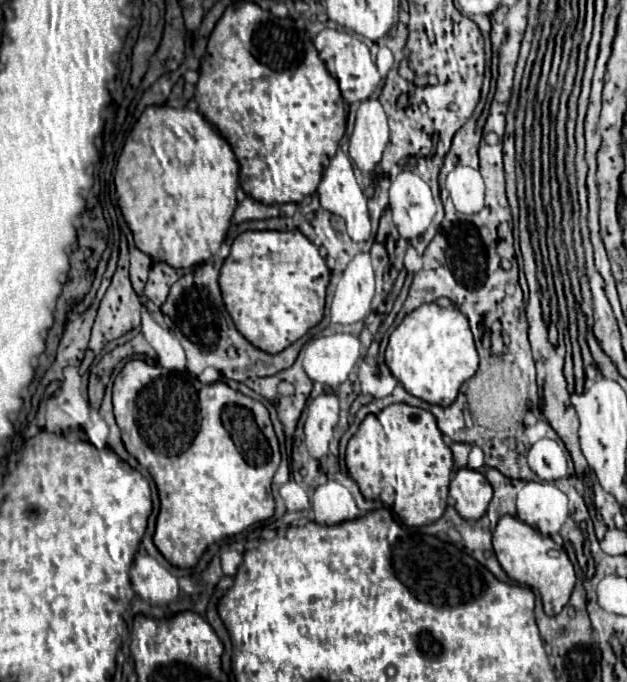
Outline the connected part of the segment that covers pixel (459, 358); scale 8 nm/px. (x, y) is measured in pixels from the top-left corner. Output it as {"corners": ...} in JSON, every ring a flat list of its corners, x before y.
{"corners":[[423,304,405,316,389,338,385,362,409,394,439,406,453,404,461,384,469,380,479,366,467,316,455,306,439,308,437,304]]}

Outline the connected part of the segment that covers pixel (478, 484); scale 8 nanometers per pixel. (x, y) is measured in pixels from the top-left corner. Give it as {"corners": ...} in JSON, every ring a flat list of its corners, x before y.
{"corners":[[461,468,449,486,449,496,453,498,455,510,461,514,461,518,479,520,487,514,493,488,481,472]]}

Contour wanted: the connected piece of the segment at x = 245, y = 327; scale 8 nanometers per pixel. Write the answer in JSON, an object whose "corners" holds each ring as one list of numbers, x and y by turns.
{"corners":[[299,230,243,232,223,262,219,286,235,328,267,354,283,352,323,318,329,268,317,246]]}

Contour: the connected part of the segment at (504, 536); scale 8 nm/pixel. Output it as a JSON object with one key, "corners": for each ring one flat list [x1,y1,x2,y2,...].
{"corners":[[515,516,499,518,499,524,492,533,492,546,499,564,503,566,503,570,511,580,539,590,547,616,555,616,563,610,575,586,575,570,563,548,560,549,551,538,541,536]]}

